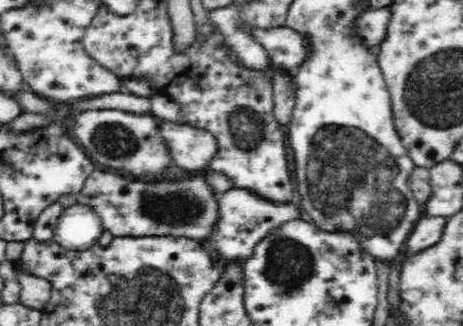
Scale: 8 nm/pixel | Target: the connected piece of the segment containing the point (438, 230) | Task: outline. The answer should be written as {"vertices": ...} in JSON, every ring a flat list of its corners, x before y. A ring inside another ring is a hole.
{"vertices":[[432,215,418,220,416,227,410,233,410,238,407,239,407,247,404,252,410,255,415,254,438,243,443,235,446,221,444,217,433,217]]}

